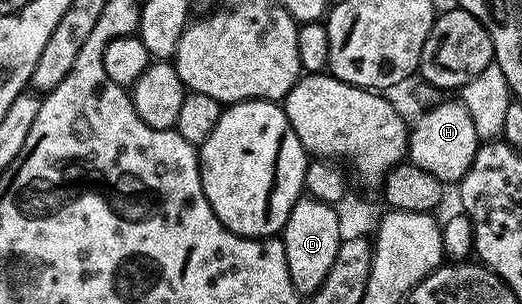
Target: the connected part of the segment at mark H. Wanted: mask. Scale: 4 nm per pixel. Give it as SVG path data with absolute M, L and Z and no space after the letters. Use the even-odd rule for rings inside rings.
M458 98L444 100L427 107L426 113L412 124L408 132L408 160L420 166L420 170L428 170L428 174L440 178L442 184L454 186L461 182L464 174L468 174L480 141L476 122L472 122L472 114L468 114L468 106L464 106Z

